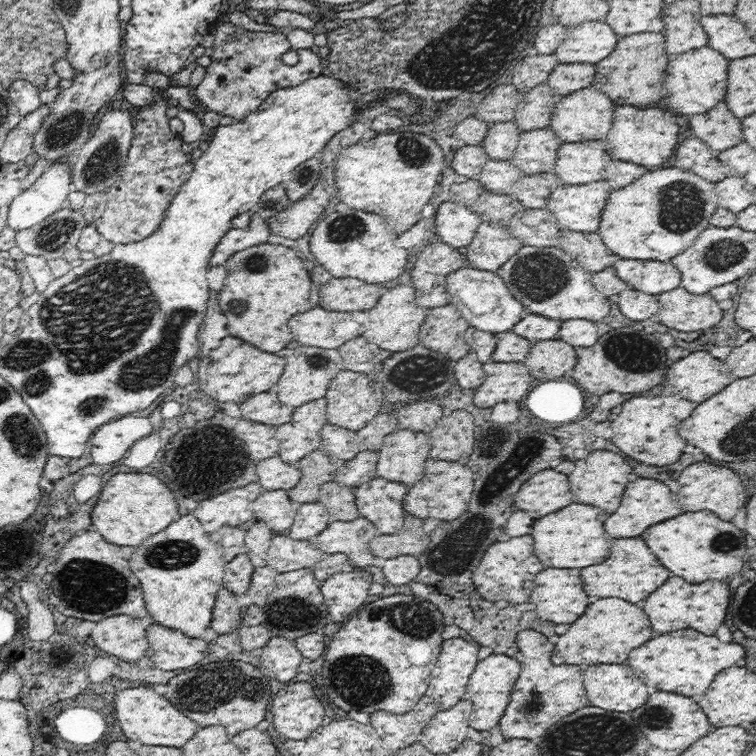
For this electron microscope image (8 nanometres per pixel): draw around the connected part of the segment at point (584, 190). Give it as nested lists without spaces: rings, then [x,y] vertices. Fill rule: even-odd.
[[[601,179],[583,185],[556,188],[545,204],[560,226],[574,232],[595,232],[600,228],[602,210],[613,188]]]

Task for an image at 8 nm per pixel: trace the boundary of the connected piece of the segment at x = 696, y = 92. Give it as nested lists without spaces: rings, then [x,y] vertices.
[[[708,45],[694,52],[684,52],[680,56],[674,56],[674,60],[670,60],[664,74],[664,86],[668,90],[670,106],[680,114],[694,116],[700,112],[708,112],[716,104],[722,103],[726,96],[729,61],[721,52]]]

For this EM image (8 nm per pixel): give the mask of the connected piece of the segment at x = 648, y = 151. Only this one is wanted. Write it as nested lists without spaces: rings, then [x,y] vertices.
[[[618,106],[614,110],[612,130],[607,136],[611,156],[616,156],[618,160],[642,164],[646,168],[656,168],[656,166],[664,166],[664,163],[674,154],[674,148],[680,138],[680,128],[676,124],[676,118],[670,112],[658,108],[638,110],[634,106]]]

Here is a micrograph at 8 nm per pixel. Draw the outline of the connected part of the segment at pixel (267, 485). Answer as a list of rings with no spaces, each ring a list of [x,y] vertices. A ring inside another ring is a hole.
[[[280,456],[261,460],[256,465],[257,482],[264,491],[288,490],[300,480],[301,472],[295,465],[286,464]]]

